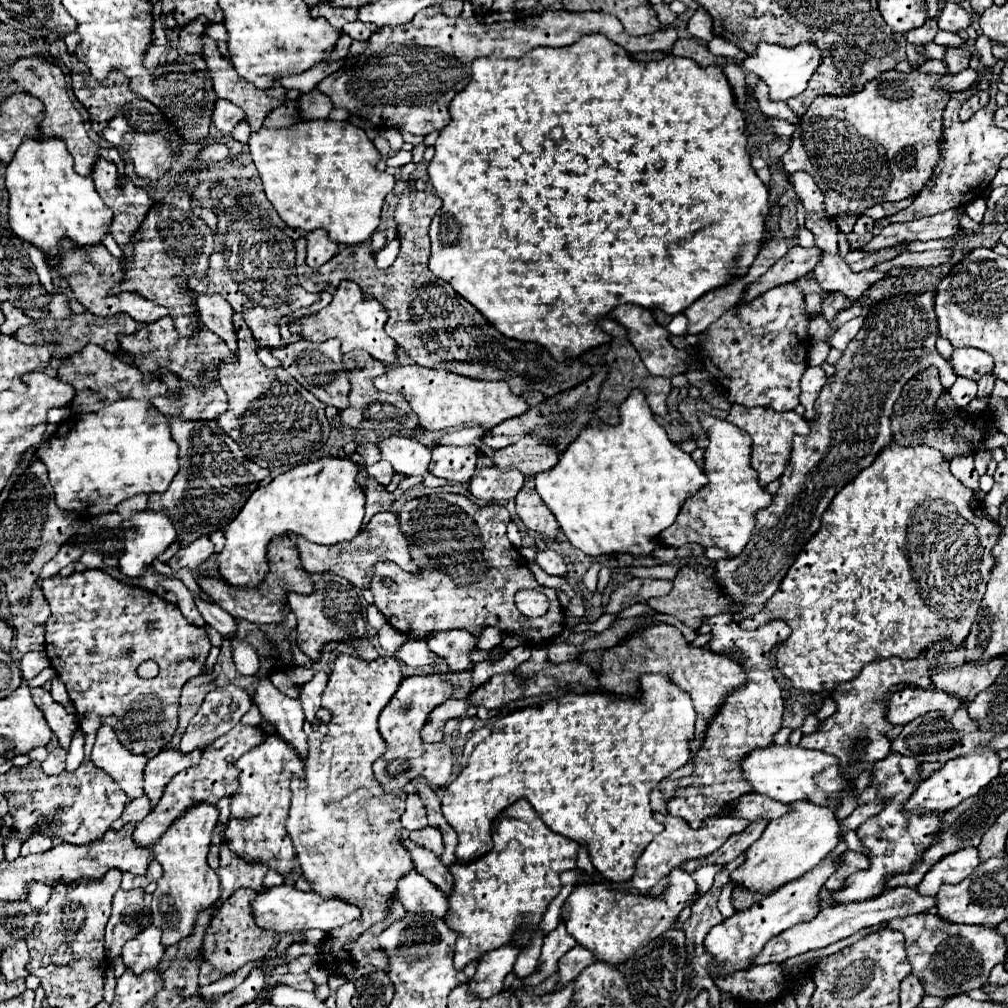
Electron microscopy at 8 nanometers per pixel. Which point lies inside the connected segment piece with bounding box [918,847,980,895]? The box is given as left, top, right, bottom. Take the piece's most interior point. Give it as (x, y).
(955, 868)

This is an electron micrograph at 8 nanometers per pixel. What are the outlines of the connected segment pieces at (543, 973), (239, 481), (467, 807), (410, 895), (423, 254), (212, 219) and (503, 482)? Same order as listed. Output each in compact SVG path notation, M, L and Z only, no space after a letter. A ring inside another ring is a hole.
M560 921L558 927L544 937L540 963L538 963L536 971L530 973L530 975L524 979L524 983L526 983L526 985L538 985L538 983L544 981L546 977L550 977L550 975L556 971L558 959L560 959L566 951L570 951L574 945L576 945L576 939L566 931L564 923Z
M178 415L168 419L172 439L180 447L180 469L164 493L150 495L148 509L166 509L174 519L178 539L190 543L202 533L226 529L256 489L256 483L268 477L270 471L250 461L216 421L188 421Z
M666 673L640 675L636 697L622 697L608 691L566 691L556 701L514 709L498 719L494 717L466 741L460 761L466 765L442 797L442 813L458 833L456 859L470 861L490 851L492 821L514 801L528 799L552 831L588 847L594 867L606 879L628 881L634 873L636 859L662 831L662 825L652 819L648 795L670 771L688 763L692 753L690 743L694 741L694 719L696 711L690 695Z
M414 869L398 879L398 899L406 911L426 911L440 917L446 915L446 893Z
M414 185L404 189L396 207L400 253L394 265L390 265L386 271L376 269L372 249L366 243L342 247L340 253L334 255L332 261L328 261L322 269L310 269L304 263L306 243L304 237L300 237L296 241L298 283L310 293L320 293L322 289L326 289L326 283L336 287L344 279L356 281L364 293L378 299L380 305L388 311L390 317L384 325L384 331L418 365L434 369L442 367L446 371L472 379L504 379L514 395L522 395L528 387L536 387L544 395L556 395L586 381L592 373L586 363L582 363L580 359L568 359L560 363L538 343L522 343L516 339L508 339L492 323L488 323L478 309L474 309L464 297L460 297L448 281L438 279L426 267L430 256L430 221L440 209L440 205L440 199L430 191L416 191ZM462 355L476 357L462 363Z
M192 199L190 203L192 213L194 213L196 217L200 217L212 231L216 231L216 215L211 210L200 207L200 205L198 205L198 199Z
M484 467L470 481L470 493L486 501L508 501L514 499L524 483L522 473L516 467L502 471L500 467Z

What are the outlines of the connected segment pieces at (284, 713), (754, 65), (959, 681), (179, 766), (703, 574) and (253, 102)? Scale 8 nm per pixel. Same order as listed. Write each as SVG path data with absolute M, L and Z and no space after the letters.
M270 681L258 683L254 703L260 709L262 719L270 721L276 731L298 747L298 755L306 759L306 733L302 731L304 725L304 711L296 699L282 695Z
M760 43L756 55L748 55L744 59L744 67L758 77L766 81L770 87L770 101L788 101L790 97L800 95L806 89L806 83L810 75L816 71L820 63L820 49L816 45L802 43L792 49L784 49L780 45L770 45L770 43Z
M998 655L986 663L964 661L956 669L936 667L936 669L932 669L932 683L936 689L944 689L944 691L962 695L962 699L970 701L980 691L984 691L986 687L990 687L994 683L994 679L1002 671L1004 663L1006 663L1006 657Z
M164 749L156 757L152 757L144 769L144 793L148 795L150 803L156 805L162 797L166 783L180 773L182 769L194 767L200 763L202 751L195 749L192 753L184 754L174 749Z
M682 565L676 573L676 577L672 579L672 591L664 597L656 597L656 599L650 599L648 605L654 609L654 611L660 611L660 613L668 613L676 619L680 619L684 625L692 627L692 629L698 629L702 625L702 619L704 617L712 617L712 615L718 615L718 613L726 613L726 611L734 611L734 603L730 603L730 599L726 599L720 591L718 591L718 585L714 583L714 577L712 577L712 567L704 567L704 565L698 565L698 569L694 567L688 567L688 565Z
M200 35L200 43L202 43L202 59L204 59L206 67L208 67L210 77L212 77L212 83L214 83L214 91L216 91L216 95L222 97L222 99L232 101L232 103L238 105L238 107L242 107L244 113L246 113L246 121L248 121L248 125L252 127L252 131L258 131L258 129L262 127L264 117L266 117L274 107L278 107L280 103L284 103L284 95L286 95L286 91L284 91L280 85L270 87L270 89L256 89L252 83L246 83L246 81L234 71L234 67L230 67L230 59L226 59L226 57L218 51L214 39L210 39L208 35Z

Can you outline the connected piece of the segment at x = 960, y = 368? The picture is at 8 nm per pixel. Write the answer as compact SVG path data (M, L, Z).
M958 347L950 357L950 365L956 375L978 381L982 375L992 371L994 361L990 359L990 355L974 347Z

